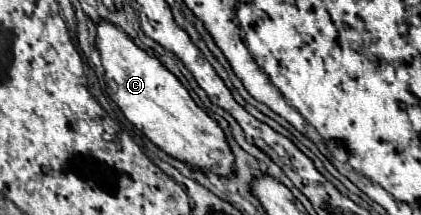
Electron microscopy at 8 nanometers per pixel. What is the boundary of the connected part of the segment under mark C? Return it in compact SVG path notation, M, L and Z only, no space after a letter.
M102 17L94 19L94 47L106 71L106 93L154 145L194 169L208 169L214 175L232 173L234 157L222 129L192 101L184 85L154 55L142 51L122 29Z

